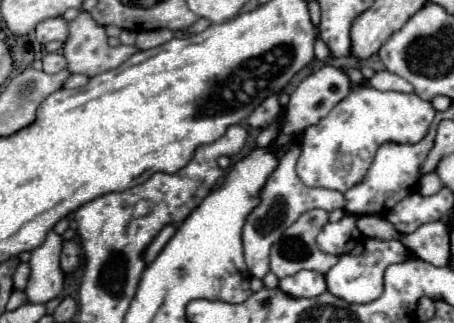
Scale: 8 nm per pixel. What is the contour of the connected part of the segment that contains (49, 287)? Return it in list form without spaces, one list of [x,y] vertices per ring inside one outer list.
[[[54,230],[48,232],[44,244],[32,250],[30,256],[30,280],[26,286],[26,296],[30,302],[46,304],[56,298],[64,286],[64,272],[60,268],[60,252],[62,252],[62,236]]]

